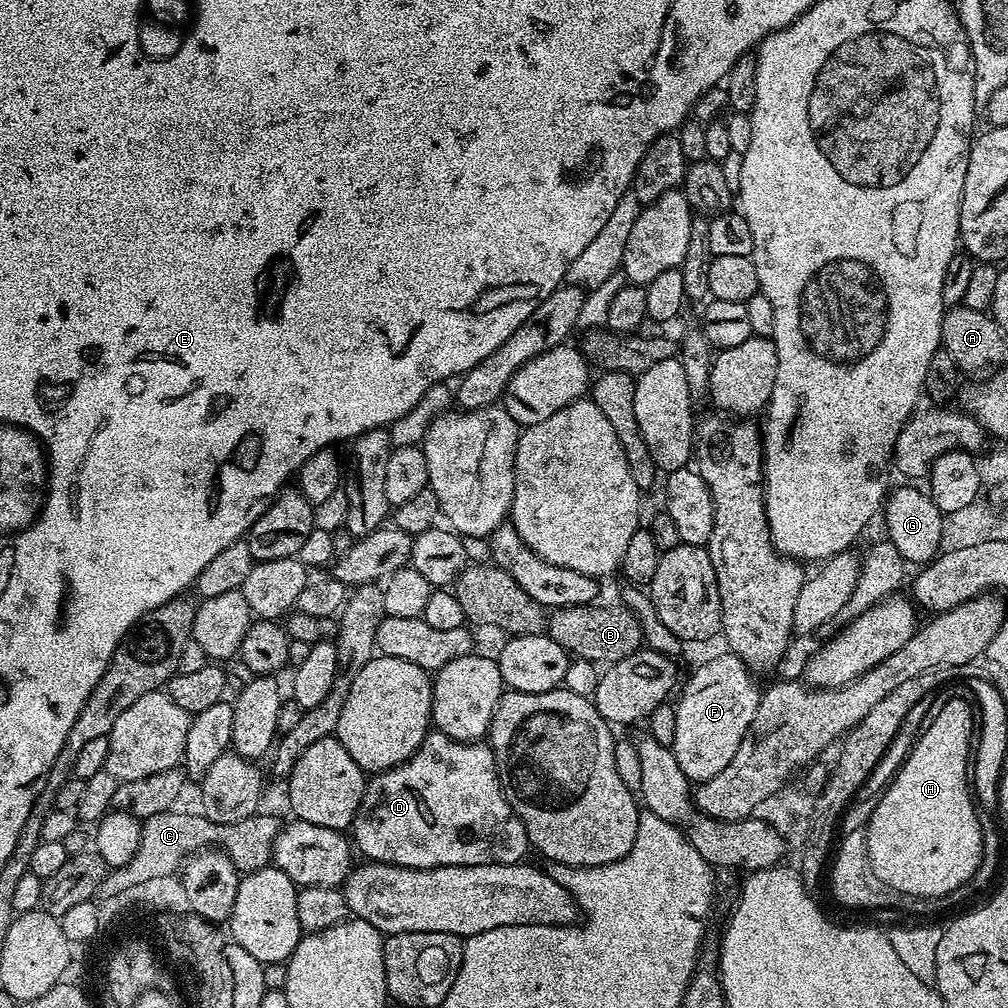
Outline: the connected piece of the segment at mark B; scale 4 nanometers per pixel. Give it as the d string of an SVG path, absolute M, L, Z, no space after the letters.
M593 602L573 608L555 609L547 617L546 635L573 657L599 662L604 666L616 664L622 658L641 651L644 634L634 613L623 606L599 608L598 605L599 603Z

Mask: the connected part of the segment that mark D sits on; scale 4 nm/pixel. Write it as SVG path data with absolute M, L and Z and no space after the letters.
M439 730L429 731L422 746L406 762L375 773L365 783L364 797L352 820L350 836L355 851L364 855L361 857L403 868L518 864L530 852L524 824L504 796L491 747L484 742L455 740Z

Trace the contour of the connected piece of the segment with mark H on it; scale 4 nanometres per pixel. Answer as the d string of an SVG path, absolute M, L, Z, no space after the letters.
M957 694L956 697L951 699L951 703L944 707L944 712L940 714L938 722L931 730L926 730L917 736L916 743L911 747L908 757L905 758L900 769L896 772L896 777L890 781L882 794L882 798L878 802L878 810L874 810L874 814L870 818L866 829L868 858L872 872L886 886L890 886L904 898L908 898L908 896L921 896L924 900L932 900L935 896L951 897L954 890L962 888L964 884L971 881L983 858L983 836L979 826L979 811L974 803L973 789L970 787L970 753L974 748L974 708L971 703L968 705L963 698L963 695Z

